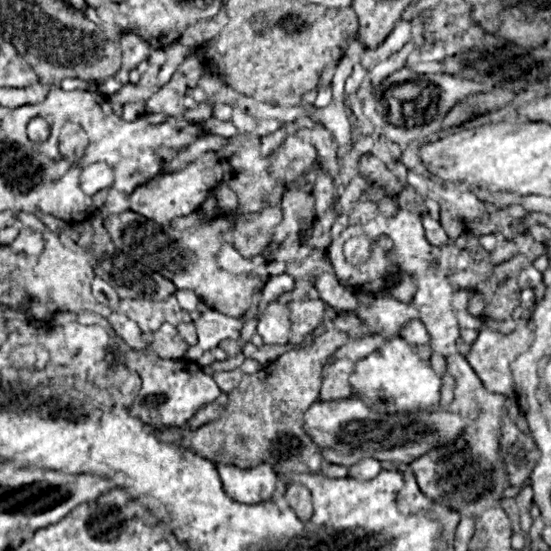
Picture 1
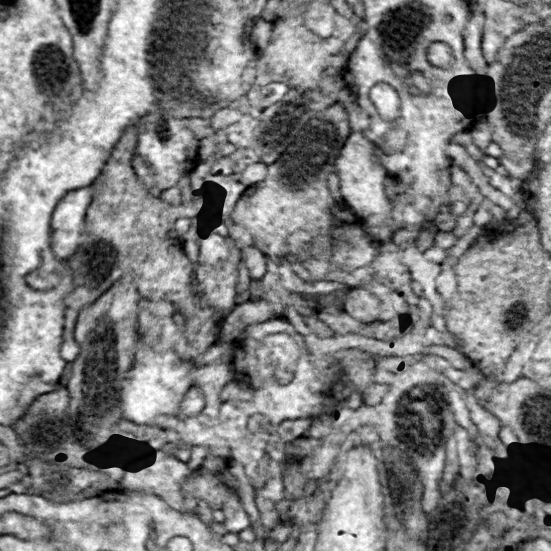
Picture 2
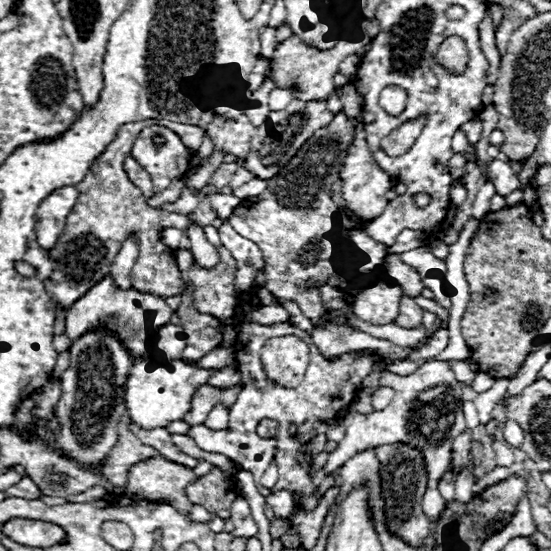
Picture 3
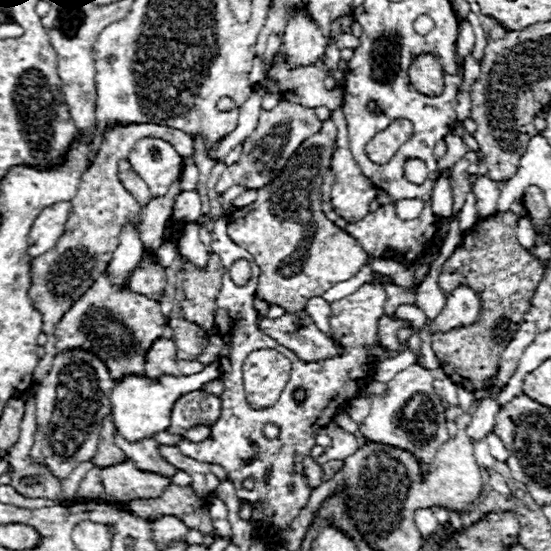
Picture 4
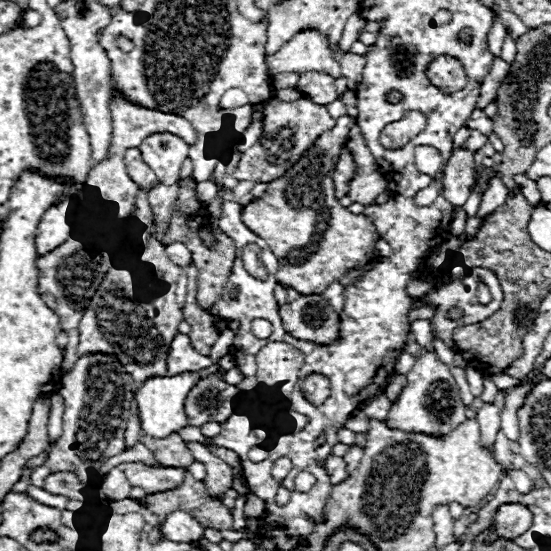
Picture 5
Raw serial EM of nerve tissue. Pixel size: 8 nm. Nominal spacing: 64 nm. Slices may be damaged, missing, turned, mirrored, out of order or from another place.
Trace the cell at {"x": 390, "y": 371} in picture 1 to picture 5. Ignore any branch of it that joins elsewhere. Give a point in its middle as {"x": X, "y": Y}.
{"x": 161, "y": 402}

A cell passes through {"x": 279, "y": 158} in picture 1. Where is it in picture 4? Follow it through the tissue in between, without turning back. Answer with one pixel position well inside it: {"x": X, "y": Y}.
{"x": 389, "y": 329}

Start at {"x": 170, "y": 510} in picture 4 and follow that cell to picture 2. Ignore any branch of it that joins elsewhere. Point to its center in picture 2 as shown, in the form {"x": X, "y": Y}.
{"x": 214, "y": 483}

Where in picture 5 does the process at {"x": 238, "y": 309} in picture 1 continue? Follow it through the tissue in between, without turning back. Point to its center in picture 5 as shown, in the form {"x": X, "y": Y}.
{"x": 316, "y": 240}

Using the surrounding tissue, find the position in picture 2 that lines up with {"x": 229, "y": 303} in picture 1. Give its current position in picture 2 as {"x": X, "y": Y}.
{"x": 245, "y": 210}

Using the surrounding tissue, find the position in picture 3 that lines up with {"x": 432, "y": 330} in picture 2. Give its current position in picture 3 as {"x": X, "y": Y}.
{"x": 446, "y": 333}

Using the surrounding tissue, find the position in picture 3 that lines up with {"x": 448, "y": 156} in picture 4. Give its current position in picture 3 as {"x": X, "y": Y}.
{"x": 468, "y": 142}

